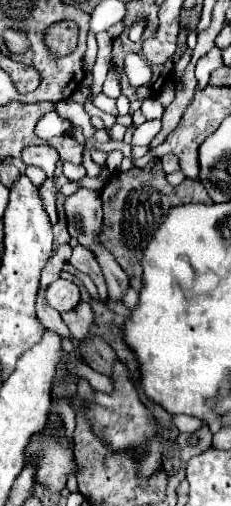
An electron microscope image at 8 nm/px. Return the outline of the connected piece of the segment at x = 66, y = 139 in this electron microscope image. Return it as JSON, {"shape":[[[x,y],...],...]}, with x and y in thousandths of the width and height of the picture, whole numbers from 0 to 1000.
{"shape":[[[299,265],[229,273],[229,281],[212,281],[238,289],[238,296],[255,300],[264,320],[316,320],[316,324],[351,324],[351,304],[359,304],[359,289],[342,289]]]}

